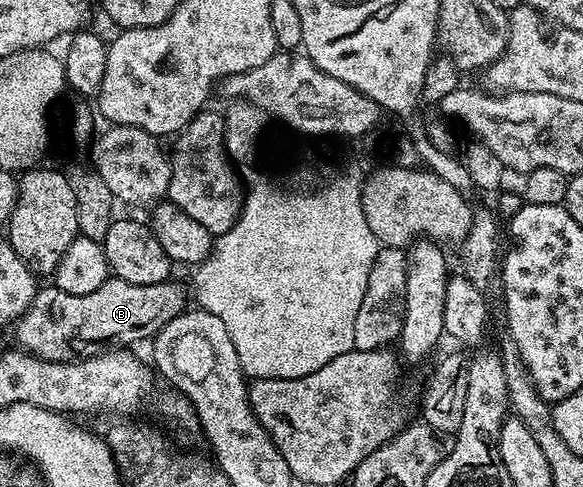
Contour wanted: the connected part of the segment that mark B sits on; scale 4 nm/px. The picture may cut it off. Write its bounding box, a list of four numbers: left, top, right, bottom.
[16,278,187,360]

